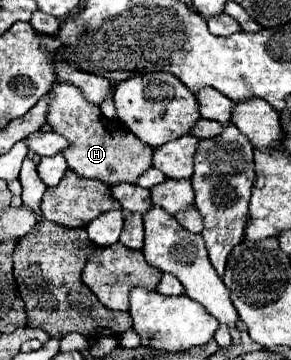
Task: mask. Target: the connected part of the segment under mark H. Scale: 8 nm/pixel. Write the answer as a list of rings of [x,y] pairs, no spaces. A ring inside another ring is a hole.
[[[69,82],[53,84],[47,124],[53,132],[67,138],[69,146],[61,154],[65,156],[69,170],[77,172],[83,178],[95,178],[109,186],[119,182],[137,182],[139,176],[153,166],[151,146],[143,144],[119,120],[105,118],[99,106],[87,102],[85,94]]]

